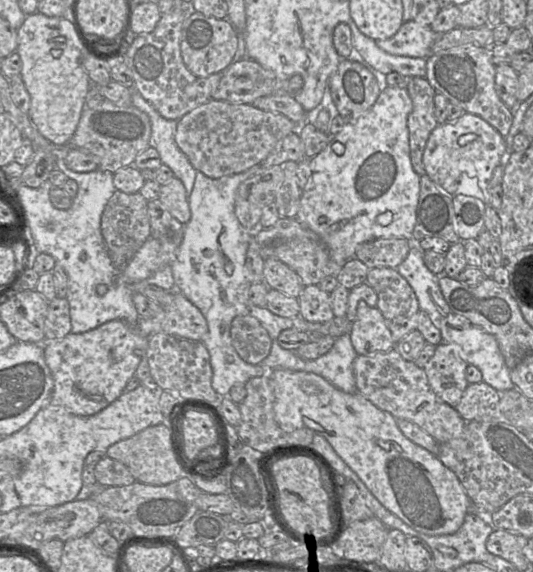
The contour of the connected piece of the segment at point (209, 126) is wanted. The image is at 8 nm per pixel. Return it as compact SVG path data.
M211 99L177 121L175 143L197 172L219 179L261 164L283 138L297 133L298 127L287 117L260 110L253 104Z

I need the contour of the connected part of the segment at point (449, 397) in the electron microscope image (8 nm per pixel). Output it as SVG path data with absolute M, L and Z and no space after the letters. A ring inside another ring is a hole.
M441 343L436 345L424 371L437 397L455 407L469 385L465 377L467 367L469 366L451 352L451 346Z

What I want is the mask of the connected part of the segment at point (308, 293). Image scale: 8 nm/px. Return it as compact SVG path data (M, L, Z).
M317 285L304 286L297 300L299 316L308 322L325 323L334 318L330 293L319 289Z

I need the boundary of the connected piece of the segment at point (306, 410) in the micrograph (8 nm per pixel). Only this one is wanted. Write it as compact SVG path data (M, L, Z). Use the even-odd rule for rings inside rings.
M273 369L268 371L268 375L275 394L275 421L281 429L294 431L309 428L323 435L377 500L414 530L437 536L453 534L460 529L466 515L472 510L472 502L459 479L444 466L437 455L409 440L399 429L393 415L381 410L357 392L345 393L311 372Z

